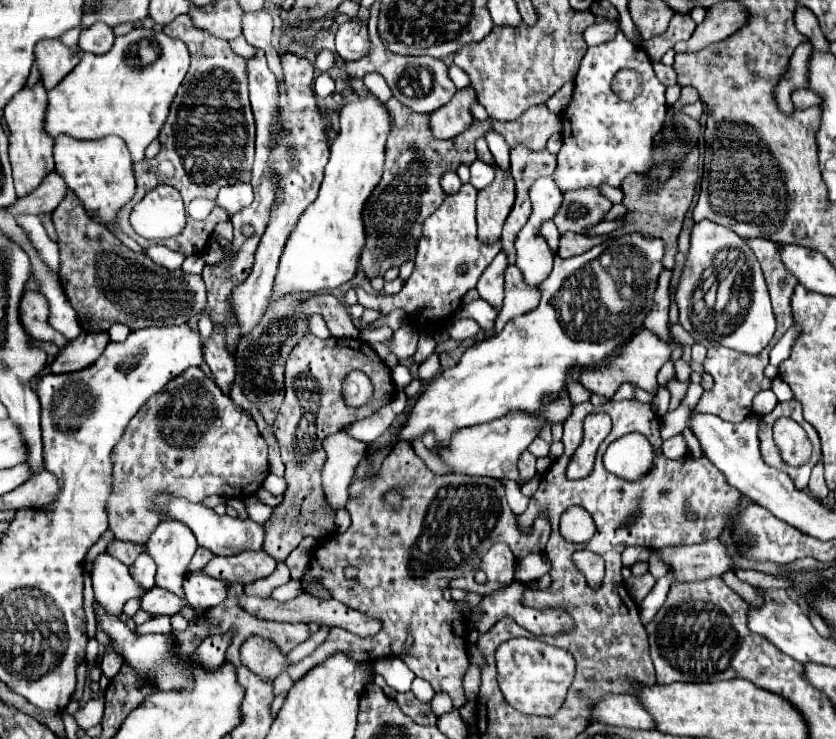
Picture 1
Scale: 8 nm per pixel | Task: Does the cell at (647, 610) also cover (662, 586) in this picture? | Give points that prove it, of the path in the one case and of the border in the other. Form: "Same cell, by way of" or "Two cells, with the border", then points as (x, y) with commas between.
Same cell, by way of (648, 612)

